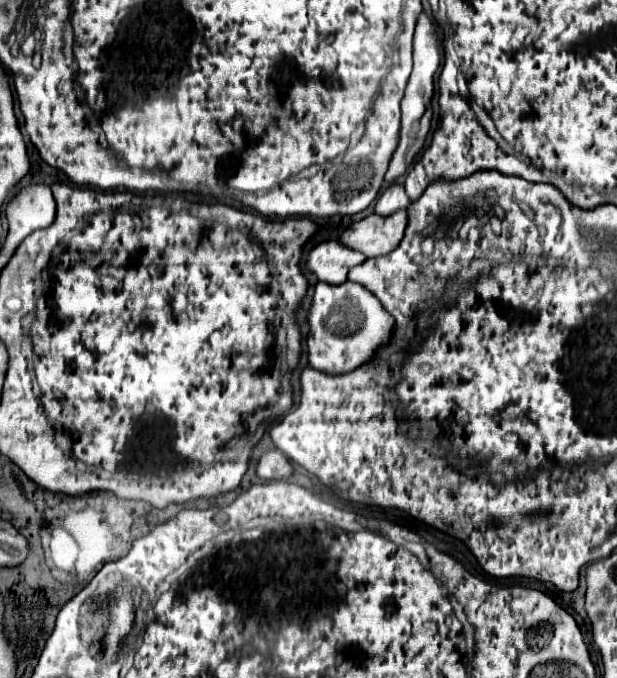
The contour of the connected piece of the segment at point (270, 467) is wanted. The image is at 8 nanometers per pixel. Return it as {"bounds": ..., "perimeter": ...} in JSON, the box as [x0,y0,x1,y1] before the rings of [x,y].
{"bounds":[256,448,292,480],"perimeter":[[[270,448],[264,450],[264,454],[260,456],[256,464],[256,474],[260,480],[280,480],[292,474],[292,466],[278,448]]]}

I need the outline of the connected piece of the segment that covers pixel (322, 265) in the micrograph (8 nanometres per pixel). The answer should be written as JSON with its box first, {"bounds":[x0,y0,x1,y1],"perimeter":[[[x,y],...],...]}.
{"bounds":[306,240,366,284],"perimeter":[[[330,240],[312,248],[306,266],[320,282],[342,284],[346,282],[348,270],[356,264],[362,264],[364,260],[366,258],[360,256],[360,252],[352,252],[350,248],[344,248],[340,242]]]}

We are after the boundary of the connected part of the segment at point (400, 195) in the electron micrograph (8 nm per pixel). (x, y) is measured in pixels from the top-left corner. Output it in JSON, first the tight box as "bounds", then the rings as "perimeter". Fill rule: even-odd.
{"bounds":[374,184,410,216],"perimeter":[[[392,184],[376,200],[374,212],[378,216],[390,216],[390,214],[394,214],[398,210],[404,210],[408,204],[410,204],[410,200],[408,200],[408,196],[404,192],[404,186],[402,184]]]}

